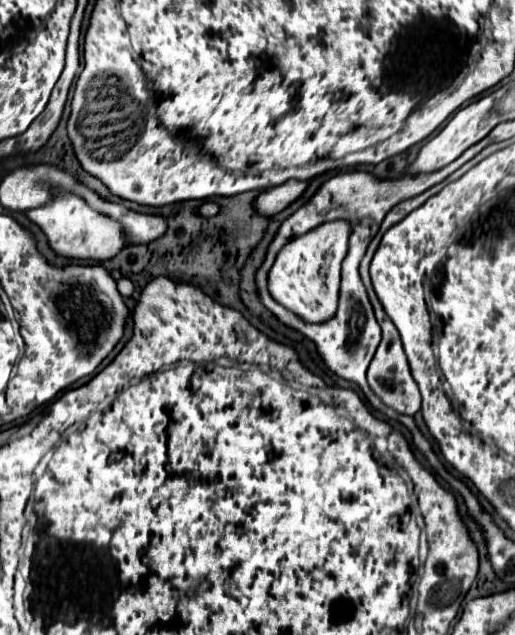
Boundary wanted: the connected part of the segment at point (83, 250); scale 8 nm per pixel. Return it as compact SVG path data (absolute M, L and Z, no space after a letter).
M55 194L55 200L45 208L35 208L27 212L29 220L33 220L47 236L49 246L69 258L91 258L91 260L107 260L113 258L125 244L123 244L123 232L117 222L113 222L107 216L101 216L97 212L91 212L91 208L73 194Z

